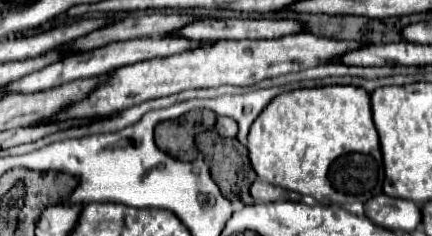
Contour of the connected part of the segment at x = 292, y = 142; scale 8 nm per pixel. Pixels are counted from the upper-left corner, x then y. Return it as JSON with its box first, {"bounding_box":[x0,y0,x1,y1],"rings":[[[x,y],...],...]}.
{"bounding_box":[247,85,383,205],"rings":[[[333,85],[295,89],[277,95],[251,125],[247,149],[251,167],[259,179],[299,195],[311,195],[315,199],[329,199],[331,203],[347,205],[353,201],[365,203],[369,197],[375,197],[383,191],[383,157],[371,117],[371,99],[363,87]]]}

